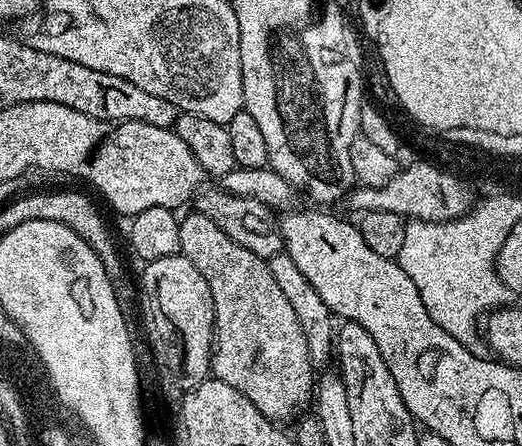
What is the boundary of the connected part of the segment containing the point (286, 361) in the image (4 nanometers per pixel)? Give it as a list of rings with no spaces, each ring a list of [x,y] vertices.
[[[196,210],[191,211],[191,216],[185,217],[183,215],[179,219],[178,229],[180,230],[180,246],[182,247],[181,255],[186,256],[188,262],[192,262],[192,266],[196,266],[196,270],[200,270],[200,274],[204,274],[204,282],[208,282],[208,286],[212,290],[212,298],[214,299],[214,347],[210,357],[210,371],[213,379],[228,382],[228,386],[232,386],[232,390],[240,390],[240,394],[244,394],[244,398],[248,398],[248,402],[252,402],[252,406],[256,406],[256,410],[260,410],[260,414],[264,414],[269,420],[283,422],[282,420],[295,419],[294,421],[297,421],[303,415],[301,412],[305,408],[307,411],[311,407],[314,399],[316,365],[308,358],[308,341],[304,338],[304,330],[300,330],[300,322],[296,318],[296,313],[292,311],[292,305],[288,303],[288,298],[284,298],[280,286],[276,286],[276,278],[272,278],[269,263],[256,254],[252,254],[252,250],[244,250],[244,246],[240,246],[240,242],[232,242],[232,238],[228,238],[228,234],[224,234],[224,230],[220,230],[220,226],[216,226],[216,222],[212,222],[212,218],[200,214]]]

